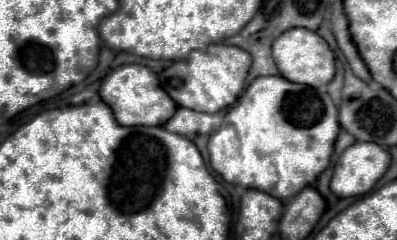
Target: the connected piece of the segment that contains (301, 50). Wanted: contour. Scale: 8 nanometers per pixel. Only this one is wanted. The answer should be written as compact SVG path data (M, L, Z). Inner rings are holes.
M292 28L292 30L282 32L272 44L272 58L278 66L280 76L296 84L308 84L312 88L326 86L334 78L334 72L336 72L334 54L324 42L324 38L320 38L316 32L306 30L306 28Z

